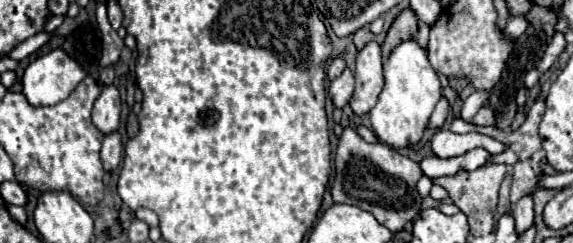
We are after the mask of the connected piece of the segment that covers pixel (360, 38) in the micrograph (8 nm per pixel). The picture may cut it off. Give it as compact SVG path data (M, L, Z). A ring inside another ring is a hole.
M360 28L360 30L356 30L354 34L352 34L352 38L354 38L354 44L356 44L356 48L360 50L360 48L364 48L370 40L374 40L376 36L370 32L370 28Z

